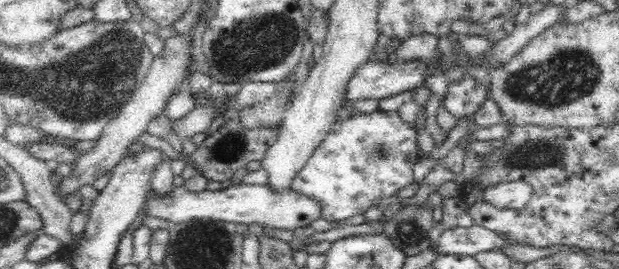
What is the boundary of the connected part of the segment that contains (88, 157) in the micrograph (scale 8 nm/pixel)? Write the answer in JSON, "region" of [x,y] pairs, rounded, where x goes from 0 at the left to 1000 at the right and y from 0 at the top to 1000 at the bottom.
{"region":[[[286,123],[286,130],[278,126],[265,149],[267,167],[263,167],[260,197],[247,212],[234,297],[215,338],[212,368],[197,390],[192,420],[181,446],[174,446],[165,498],[155,517],[157,532],[123,591],[113,621],[111,651],[99,654],[94,684],[87,691],[87,721],[95,740],[126,721],[134,688],[149,691],[160,658],[179,647],[202,584],[205,546],[236,491],[237,461],[262,424],[262,405],[273,361],[304,297],[305,242],[312,219],[310,138],[305,138],[304,126]]]}

